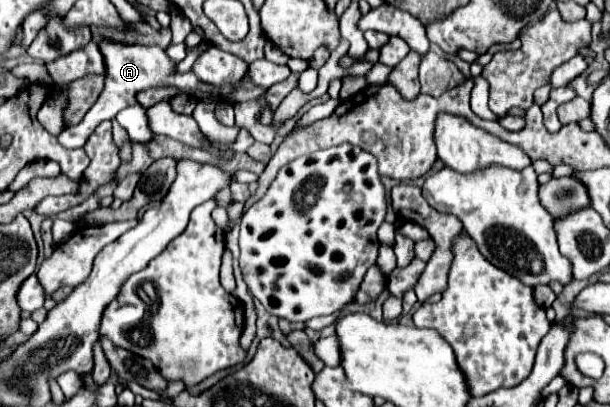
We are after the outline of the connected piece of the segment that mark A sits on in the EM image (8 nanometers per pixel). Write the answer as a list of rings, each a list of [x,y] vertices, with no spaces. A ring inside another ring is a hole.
[[[101,41],[99,45],[103,57],[105,57],[105,67],[107,67],[107,75],[105,75],[105,89],[101,91],[99,99],[95,101],[95,105],[85,113],[85,117],[73,125],[73,127],[65,127],[61,131],[61,135],[57,137],[59,143],[67,149],[79,149],[85,145],[87,137],[93,133],[93,129],[105,121],[105,119],[113,119],[121,109],[125,109],[127,105],[135,105],[137,101],[137,93],[149,89],[149,87],[175,87],[179,93],[183,95],[191,95],[195,91],[201,93],[209,93],[215,101],[229,101],[233,91],[237,89],[237,85],[207,85],[203,81],[199,81],[199,77],[195,77],[193,69],[181,73],[177,71],[177,63],[167,55],[165,49],[161,47],[143,47],[143,45],[121,45],[121,43],[111,43],[111,41]]]

